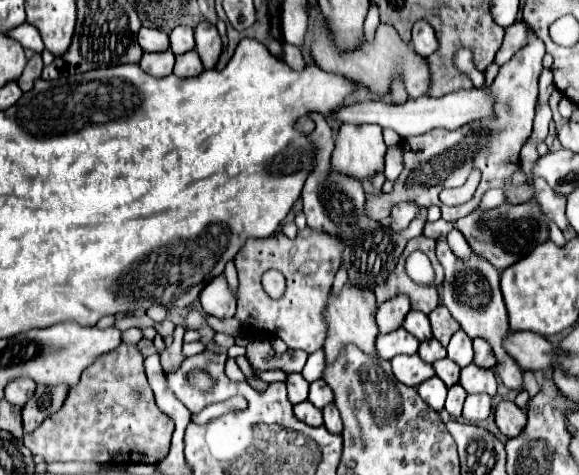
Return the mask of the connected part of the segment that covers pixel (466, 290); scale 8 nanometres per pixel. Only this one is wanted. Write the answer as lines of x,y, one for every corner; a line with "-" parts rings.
440,236
436,240
436,256
438,262
444,268
444,282
440,288
440,300
442,304
450,310
452,318
462,326
462,330
470,336
470,338
486,338
490,342
490,346
494,348
496,354
496,370
498,376
502,378
504,386
518,390
522,388
522,368
518,366
518,362
514,358
508,356
508,352
504,350
504,338
508,336
508,314
506,314
506,306
502,300
502,290
500,290
500,270
494,268
488,260
482,260
482,256
472,254
468,260
458,258
448,242
446,236

